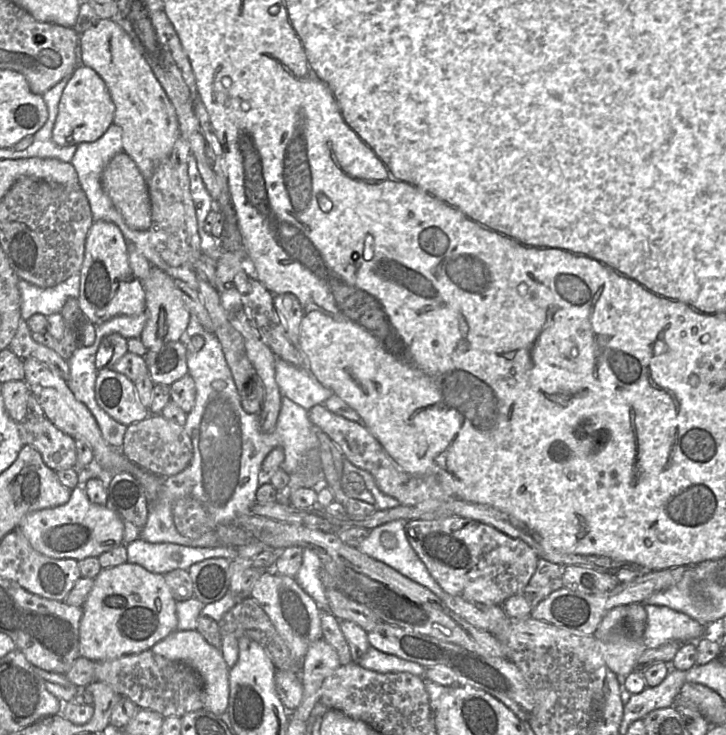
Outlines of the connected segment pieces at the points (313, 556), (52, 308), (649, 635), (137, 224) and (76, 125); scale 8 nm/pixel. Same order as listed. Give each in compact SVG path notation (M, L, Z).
M303 548L302 564L295 579L321 611L329 612L325 586L321 580L321 560L313 549Z
M80 273L50 288L40 288L25 280L20 280L18 287L21 296L21 318L27 320L34 314L47 317L61 313L68 299L79 297Z
M642 605L647 615L642 638L646 648L657 648L669 642L696 642L708 631L698 621L669 607Z
M121 151L109 161L103 170L101 184L129 228L149 229L151 204L147 181L127 153Z
M78 65L61 93L52 141L59 147L93 142L113 123L114 112L115 106L103 79L90 67Z

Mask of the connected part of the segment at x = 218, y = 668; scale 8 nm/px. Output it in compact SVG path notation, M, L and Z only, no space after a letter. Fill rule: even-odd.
M176 630L152 648L158 654L172 661L182 662L193 668L203 683L203 708L220 716L227 711L229 699L229 667L224 660L222 651L210 645L198 630Z

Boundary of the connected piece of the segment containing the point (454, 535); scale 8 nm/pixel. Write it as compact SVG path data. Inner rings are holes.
M450 516L440 519L411 519L408 520L405 524L405 534L407 540L413 550L416 552L420 560L425 564L431 576L436 580L440 587L448 594L453 596L458 596L466 601L483 604L483 605L501 605L504 601L510 596L520 592L525 588L534 574L539 557L535 551L524 541L513 538L505 534L504 532L496 529L495 527L481 523L472 519L459 517L459 516Z

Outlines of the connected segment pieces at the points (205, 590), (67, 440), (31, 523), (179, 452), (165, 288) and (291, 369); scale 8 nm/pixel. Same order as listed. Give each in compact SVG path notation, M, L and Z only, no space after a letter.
M209 558L188 569L192 579L194 597L204 605L220 600L230 587L230 560Z
M46 416L43 418L26 419L19 424L22 443L32 446L42 456L44 463L54 471L75 468L77 449L75 439L57 428Z
M80 484L71 491L69 501L63 505L33 511L24 516L18 528L38 552L55 559L99 557L124 543L124 523L108 505L93 503Z
M150 415L146 419L127 427L123 454L136 465L161 477L174 476L183 471L193 458L191 438L184 429L162 415Z
M152 266L150 274L143 281L146 294L147 323L140 336L145 347L150 350L159 350L168 342L182 340L186 332L191 314L186 307L181 290L176 281L165 271Z
M276 357L276 382L282 393L305 410L324 404L333 395L332 391L320 384L306 368L296 367Z

